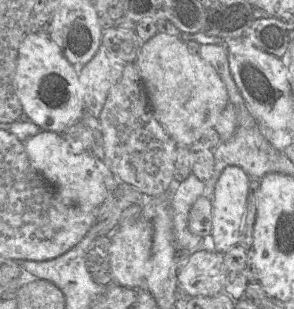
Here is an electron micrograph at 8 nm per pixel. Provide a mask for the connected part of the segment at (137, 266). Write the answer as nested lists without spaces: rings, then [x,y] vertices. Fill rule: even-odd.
[[[141,218],[120,226],[110,239],[108,261],[113,283],[145,289],[153,240],[151,221]]]

